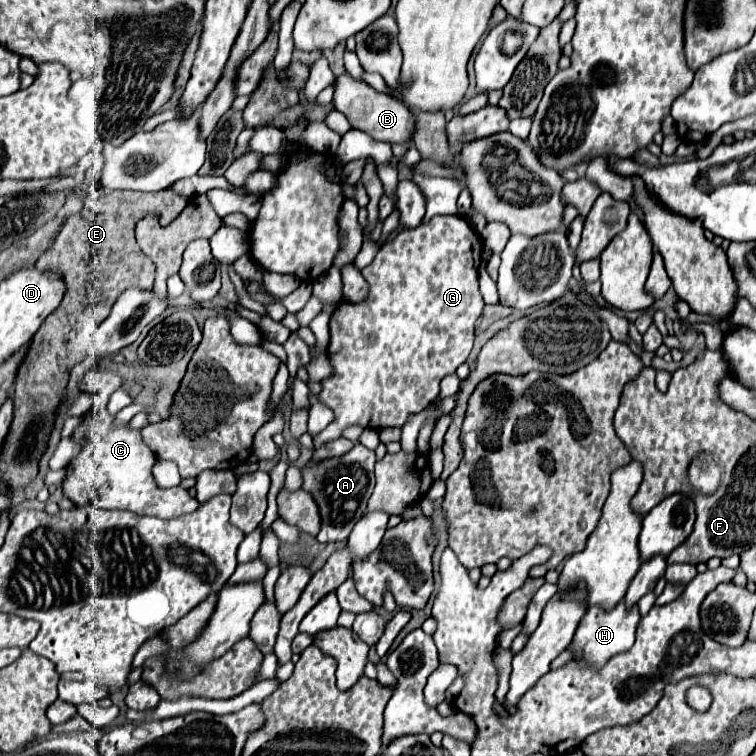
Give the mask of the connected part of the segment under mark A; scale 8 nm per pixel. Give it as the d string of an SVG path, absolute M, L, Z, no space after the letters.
M356 444L350 452L346 452L340 458L332 458L320 464L306 464L302 468L304 476L302 488L312 492L322 514L322 528L316 536L320 542L346 540L352 526L362 518L368 498L372 496L374 490L374 464L376 464L374 450Z

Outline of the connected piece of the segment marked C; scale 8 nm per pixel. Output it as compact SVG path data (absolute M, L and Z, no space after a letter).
M98 368L90 370L82 382L82 390L90 392L94 397L91 409L85 414L82 424L74 430L74 436L84 442L82 452L72 460L72 472L62 482L64 494L76 506L96 506L106 510L130 510L134 514L156 516L156 518L176 518L182 514L190 514L200 508L198 500L188 494L188 490L176 488L160 488L152 478L152 464L156 454L144 446L138 430L130 430L128 426L112 428L114 416L106 412L106 402L122 384L122 378L114 372L102 372Z

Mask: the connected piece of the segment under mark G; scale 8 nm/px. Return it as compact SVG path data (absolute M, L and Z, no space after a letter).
M434 216L428 224L402 230L390 244L384 244L374 262L362 268L368 282L368 296L360 302L342 300L330 316L328 360L332 376L324 378L318 402L334 412L334 420L314 438L314 446L332 442L348 426L400 428L408 414L420 412L436 400L440 380L454 374L466 362L474 344L474 326L482 314L484 300L478 290L478 266L482 262L482 240L462 216Z

